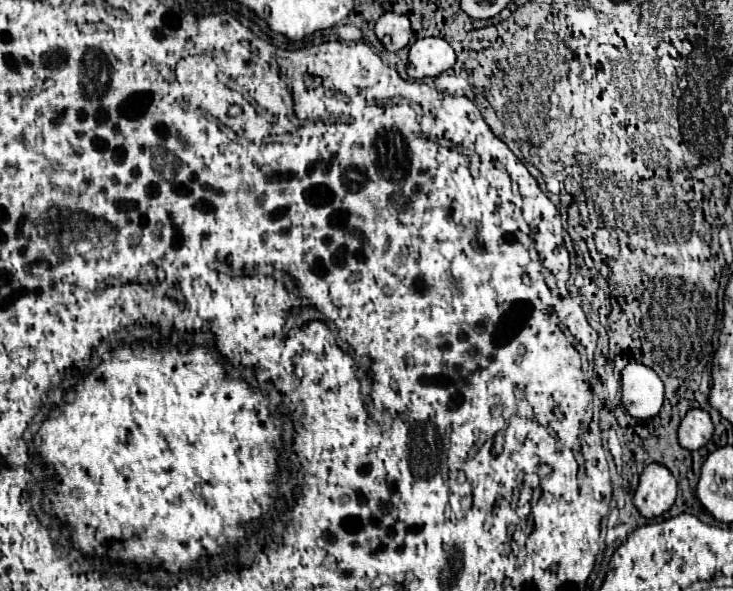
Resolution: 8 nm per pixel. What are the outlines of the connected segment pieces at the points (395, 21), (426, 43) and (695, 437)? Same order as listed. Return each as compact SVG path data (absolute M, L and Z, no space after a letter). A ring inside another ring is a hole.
M385 13L375 25L375 35L387 51L399 51L407 47L411 37L411 23L405 15Z
M439 37L417 39L409 51L407 75L411 79L437 77L455 65L455 53L451 45Z
M703 409L687 411L679 427L679 445L683 449L695 451L707 445L711 435L713 435L713 423L711 423L709 413L705 413Z

